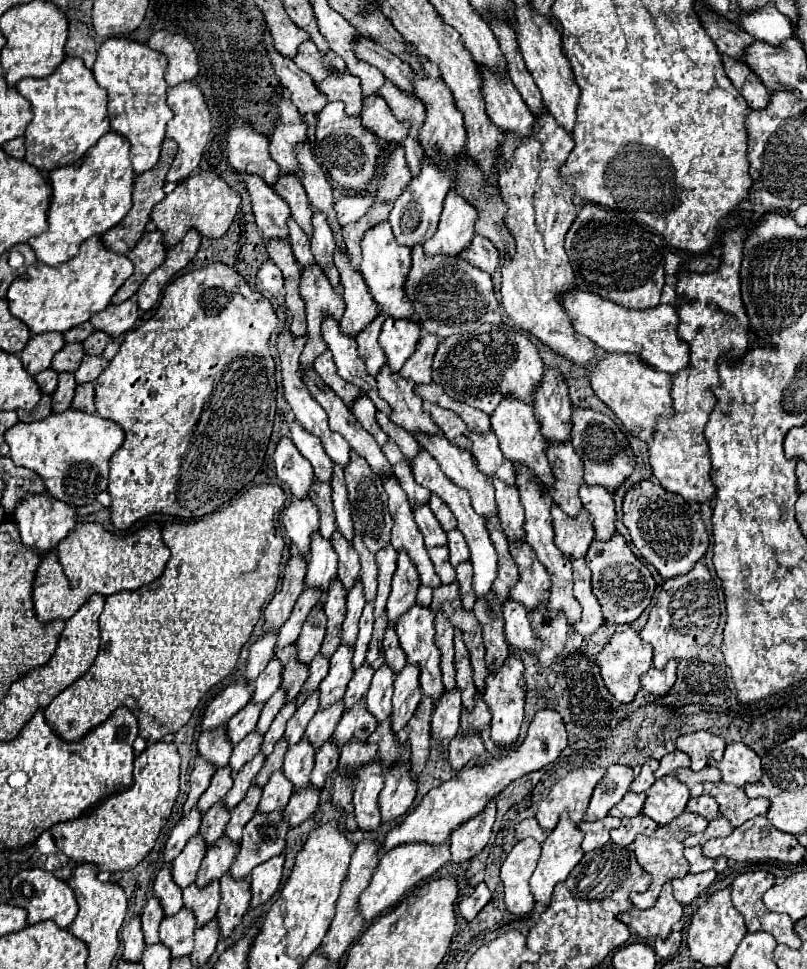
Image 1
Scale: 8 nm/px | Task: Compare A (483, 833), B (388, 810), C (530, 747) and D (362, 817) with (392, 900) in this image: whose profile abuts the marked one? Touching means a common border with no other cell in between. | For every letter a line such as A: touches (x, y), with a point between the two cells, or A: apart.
A: touches (449, 850)
B: apart
C: touches (414, 842)
D: apart

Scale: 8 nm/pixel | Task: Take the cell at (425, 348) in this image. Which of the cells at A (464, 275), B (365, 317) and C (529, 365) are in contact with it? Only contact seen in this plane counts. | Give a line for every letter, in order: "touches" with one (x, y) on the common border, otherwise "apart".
A: touches (433, 334)
B: apart
C: touches (432, 360)

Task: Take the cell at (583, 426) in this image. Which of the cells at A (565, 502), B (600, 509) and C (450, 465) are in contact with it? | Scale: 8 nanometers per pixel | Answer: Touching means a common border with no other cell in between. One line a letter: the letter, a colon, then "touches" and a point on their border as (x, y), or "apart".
A: touches (580, 457)
B: touches (599, 485)
C: apart

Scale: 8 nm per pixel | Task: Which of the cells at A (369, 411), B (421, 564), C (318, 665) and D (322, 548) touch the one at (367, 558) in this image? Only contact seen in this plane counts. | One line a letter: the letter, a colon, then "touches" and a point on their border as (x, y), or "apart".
A: apart
B: apart
C: apart
D: apart

